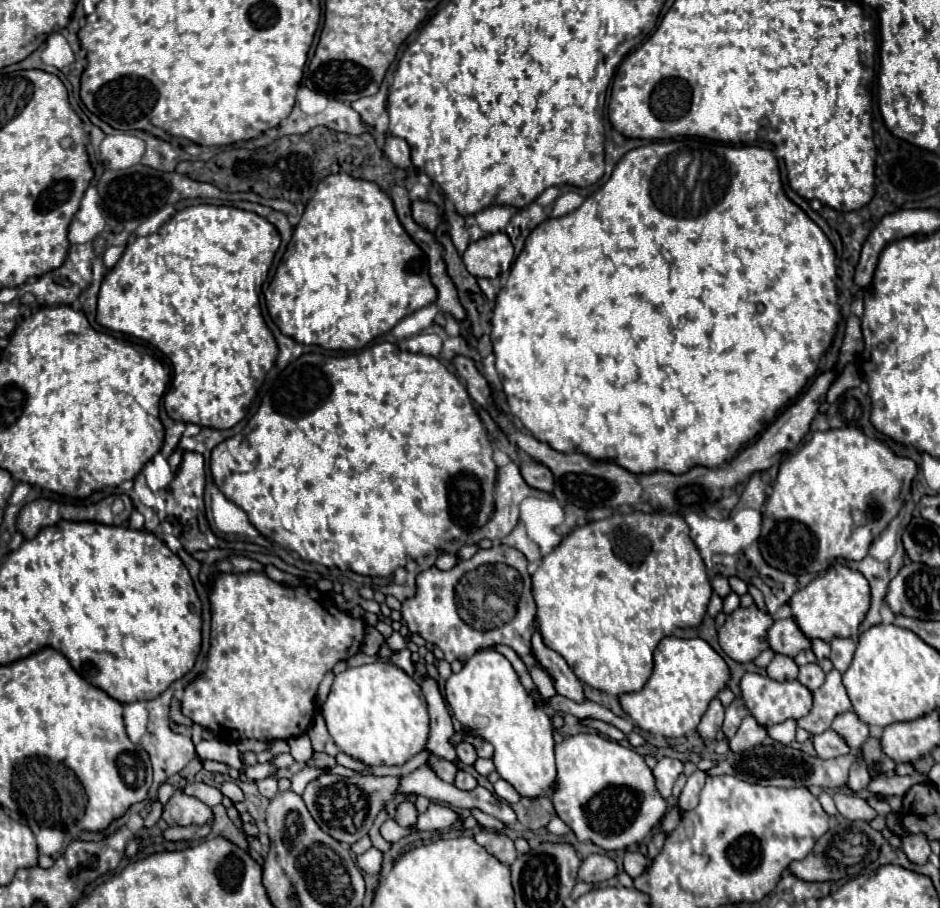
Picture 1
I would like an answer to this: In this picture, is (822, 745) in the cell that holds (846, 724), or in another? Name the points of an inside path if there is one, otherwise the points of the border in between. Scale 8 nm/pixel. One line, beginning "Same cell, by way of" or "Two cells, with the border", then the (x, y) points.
Two cells, with the border (831, 728), (835, 733), (838, 733), (838, 736), (842, 737), (842, 740), (845, 741), (845, 743), (852, 750)

